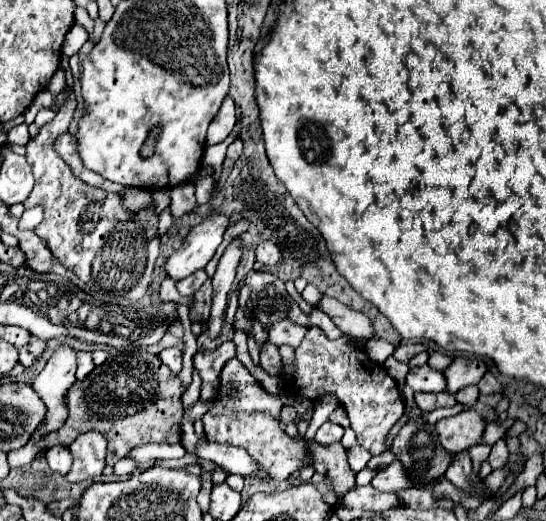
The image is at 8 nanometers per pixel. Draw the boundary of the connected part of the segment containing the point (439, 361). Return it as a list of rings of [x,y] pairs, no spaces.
[[[433,352],[428,360],[428,365],[432,368],[436,368],[438,370],[443,371],[452,363],[453,358],[446,356],[440,352]]]

